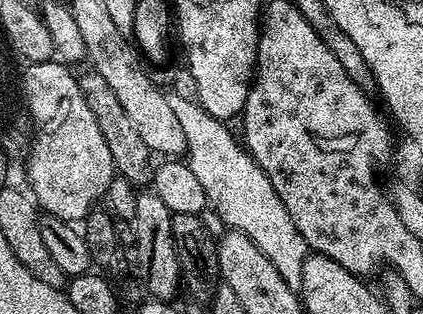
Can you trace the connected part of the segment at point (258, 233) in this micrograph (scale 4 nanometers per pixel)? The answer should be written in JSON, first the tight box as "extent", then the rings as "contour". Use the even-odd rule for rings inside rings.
{"extent":[168,92,311,290],"contour":[[[175,92],[168,94],[171,103],[171,111],[175,111],[175,119],[179,119],[179,127],[183,127],[185,136],[185,153],[188,164],[194,167],[201,165],[229,165],[229,173],[237,185],[224,185],[217,181],[212,185],[209,179],[203,180],[205,200],[210,210],[214,209],[230,230],[247,235],[271,264],[279,275],[283,275],[283,283],[287,283],[292,289],[300,290],[303,279],[303,263],[311,250],[306,245],[303,235],[299,235],[299,227],[291,219],[287,207],[283,207],[283,199],[271,187],[267,175],[248,156],[235,138],[229,134],[224,120],[212,117],[206,109],[201,108],[197,101],[183,99]]]}

